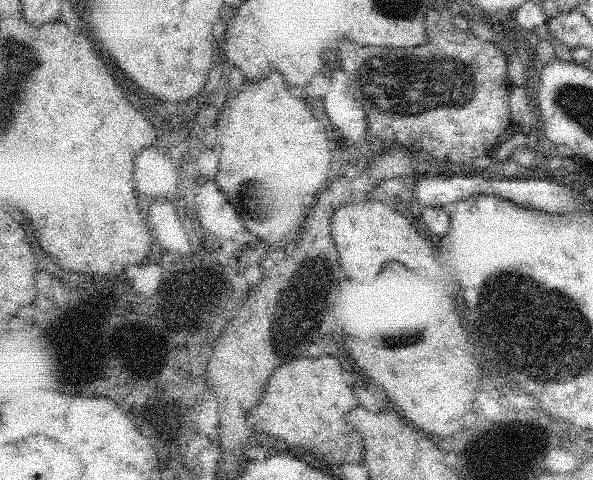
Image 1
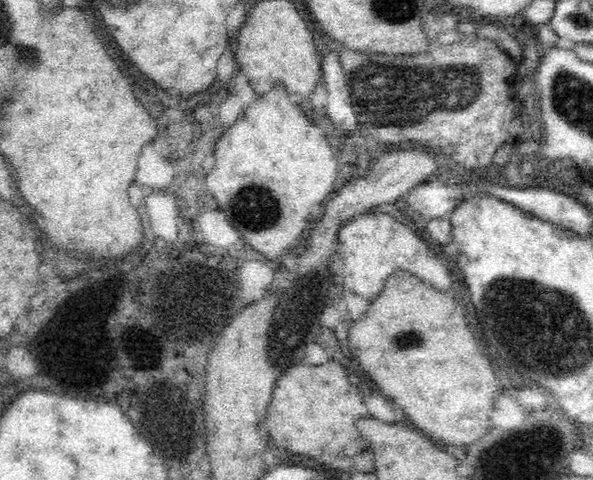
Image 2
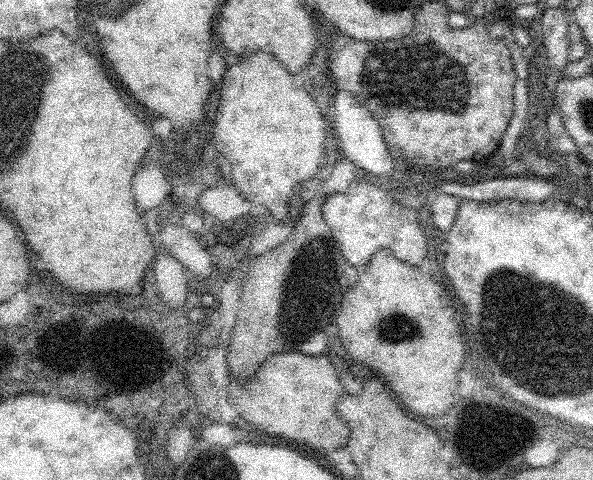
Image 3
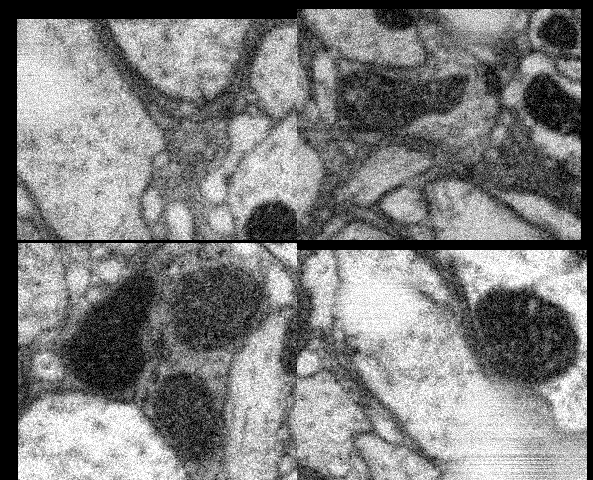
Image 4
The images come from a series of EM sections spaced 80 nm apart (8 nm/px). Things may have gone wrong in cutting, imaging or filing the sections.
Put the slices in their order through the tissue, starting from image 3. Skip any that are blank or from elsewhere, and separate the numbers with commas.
3, 1, 2, 4

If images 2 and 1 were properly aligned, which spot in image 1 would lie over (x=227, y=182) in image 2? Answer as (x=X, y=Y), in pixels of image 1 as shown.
(x=229, y=179)

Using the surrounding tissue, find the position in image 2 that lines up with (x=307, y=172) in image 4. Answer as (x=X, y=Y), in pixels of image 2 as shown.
(x=323, y=168)

